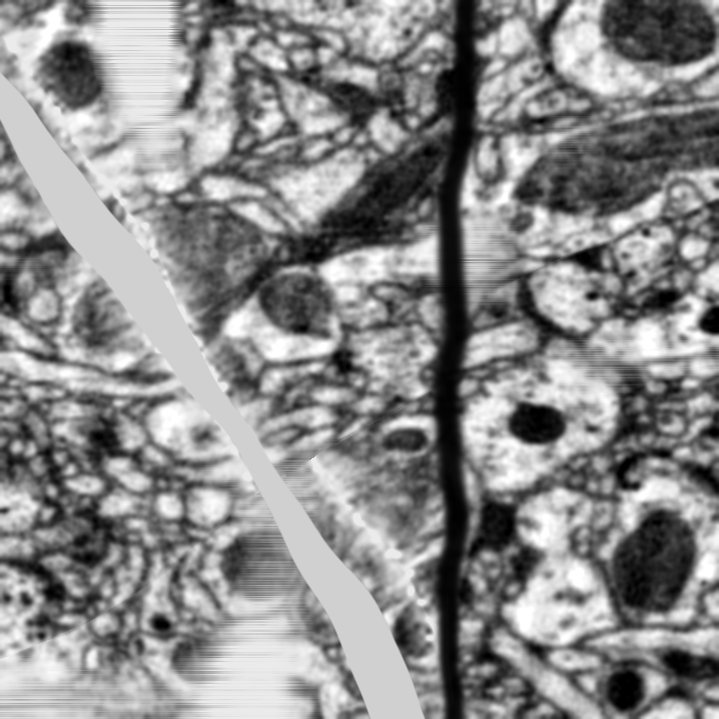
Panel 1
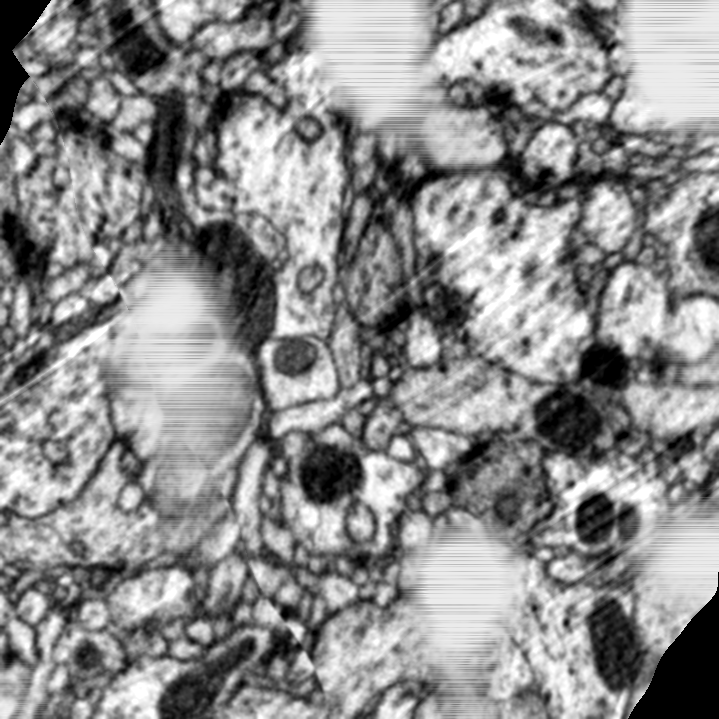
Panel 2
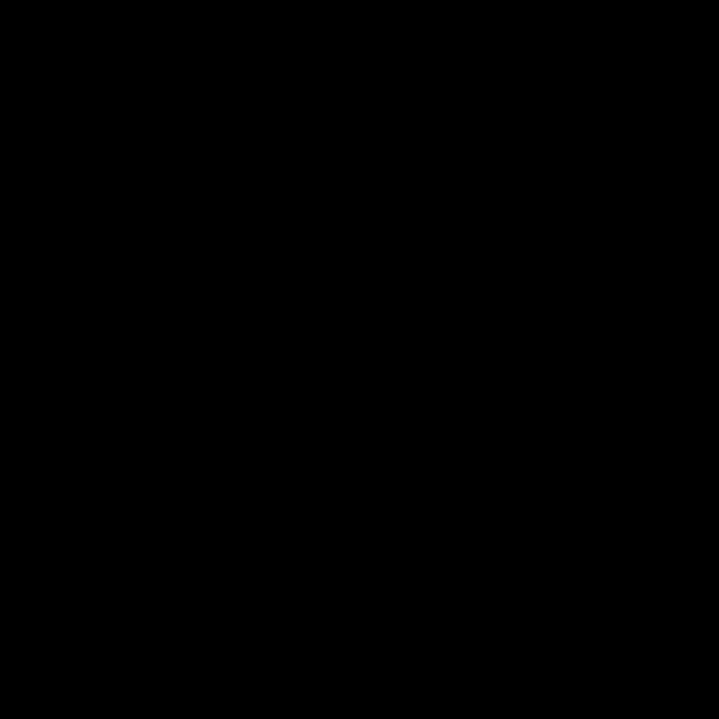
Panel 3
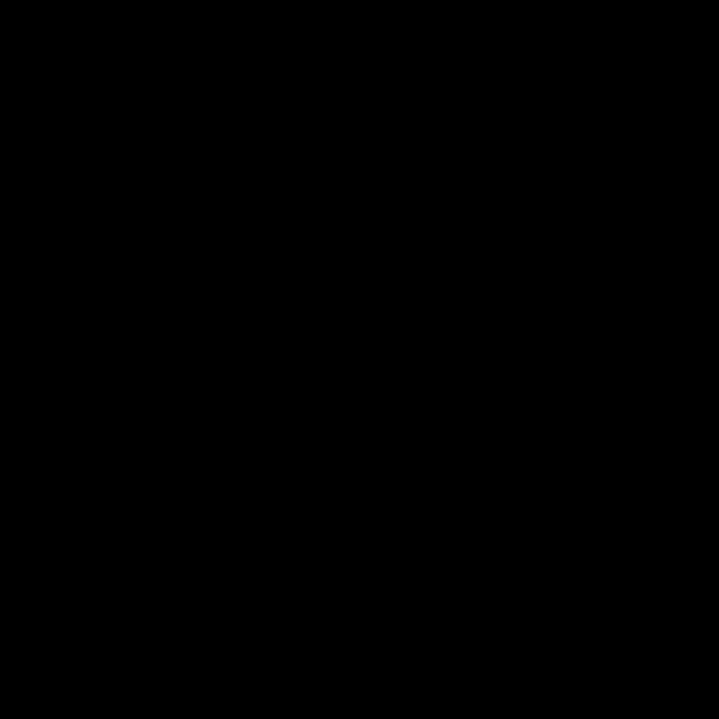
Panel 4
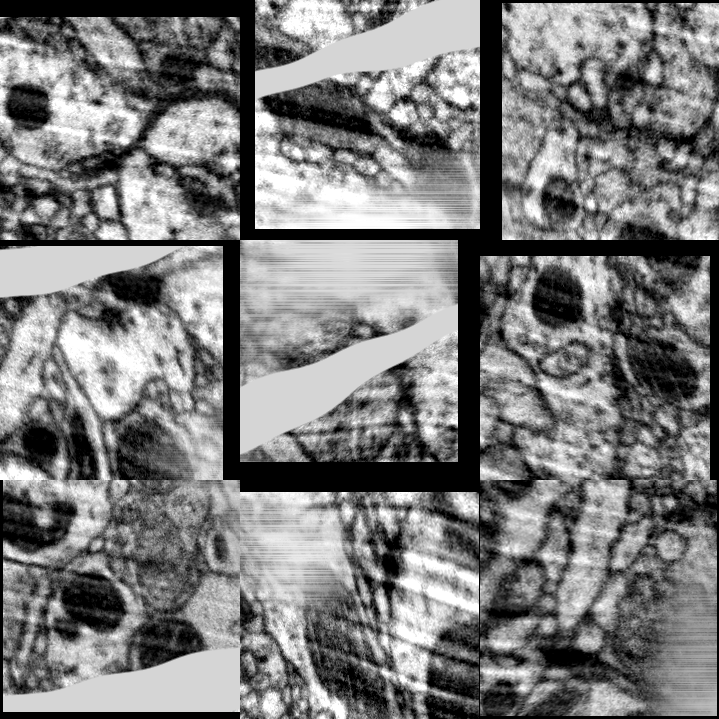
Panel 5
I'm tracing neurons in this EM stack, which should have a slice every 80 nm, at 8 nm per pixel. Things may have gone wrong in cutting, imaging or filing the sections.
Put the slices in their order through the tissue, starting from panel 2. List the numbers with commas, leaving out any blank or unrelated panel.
2, 5, 1

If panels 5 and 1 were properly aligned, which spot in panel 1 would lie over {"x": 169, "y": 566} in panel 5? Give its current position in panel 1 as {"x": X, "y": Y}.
{"x": 399, "y": 505}

